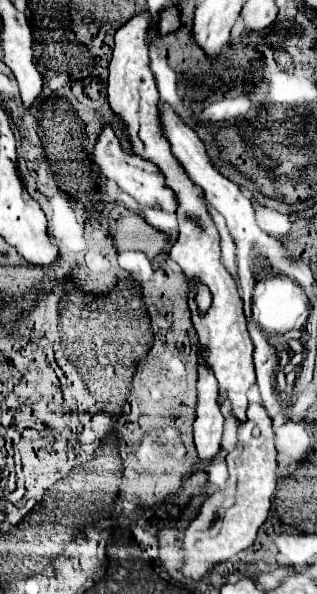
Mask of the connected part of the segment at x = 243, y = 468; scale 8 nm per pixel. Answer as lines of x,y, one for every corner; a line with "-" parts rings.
262,404
248,406
248,418
238,424
238,442
236,448
226,456
228,464
228,488
212,494
200,514
192,520
184,534
184,576
202,578
208,570
224,560
230,560
244,548
250,548
256,540
258,528
264,524
274,486
276,486
276,448
274,448
274,432
272,420

